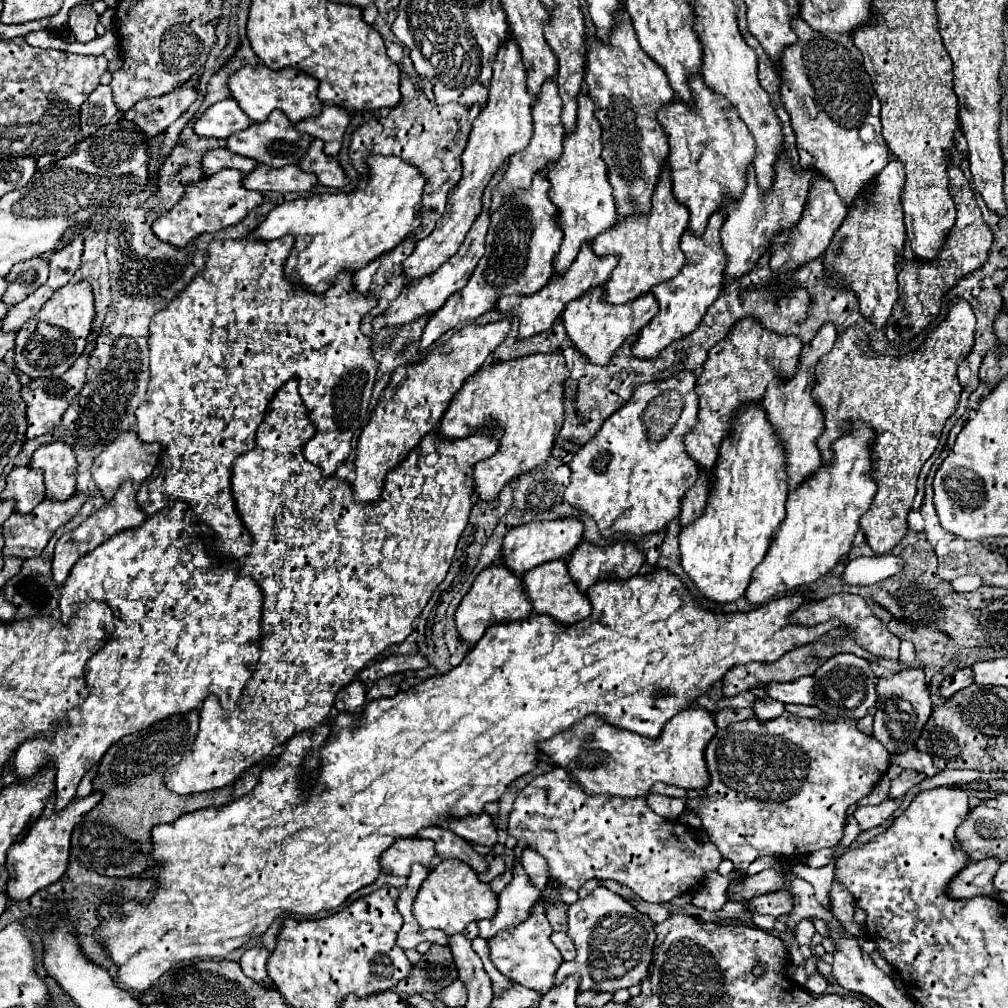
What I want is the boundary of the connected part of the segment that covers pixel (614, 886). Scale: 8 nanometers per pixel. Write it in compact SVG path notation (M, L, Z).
M601 881L601 885L603 887L607 887L609 891L613 891L613 893L617 893L617 895L621 895L623 899L627 899L639 913L645 913L653 923L661 923L661 921L665 921L667 919L667 915L669 915L669 911L665 909L665 905L653 905L653 903L645 903L645 901L641 901L633 891L629 891L627 887L623 887L623 885L619 885L617 881Z

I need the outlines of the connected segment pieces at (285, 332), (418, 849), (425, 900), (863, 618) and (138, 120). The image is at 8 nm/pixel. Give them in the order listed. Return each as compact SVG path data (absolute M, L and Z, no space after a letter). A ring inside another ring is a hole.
M281 237L277 241L263 241L263 239L239 239L239 241L219 241L213 239L207 247L207 263L205 269L199 271L197 277L193 277L193 281L189 283L189 287L185 287L165 309L161 309L159 313L155 313L151 317L149 323L149 367L151 367L151 381L149 381L149 389L145 395L145 401L137 407L135 417L137 417L137 437L145 443L161 443L163 453L159 459L159 465L155 467L153 475L149 475L149 479L145 479L145 483L139 485L137 491L137 503L139 507L147 513L153 515L157 511L161 511L167 503L171 501L187 501L193 509L193 519L205 523L213 533L215 533L215 543L213 541L205 541L211 555L215 555L215 559L219 559L219 555L229 555L229 559L243 559L249 555L249 547L253 543L253 537L249 535L249 531L245 531L245 525L241 523L241 517L237 515L235 503L233 503L233 495L231 495L231 467L233 461L241 455L251 451L256 445L256 430L263 421L263 411L267 409L269 401L273 399L275 391L289 379L299 379L299 393L301 399L305 403L305 407L309 409L309 419L311 423L317 427L315 437L305 445L303 455L305 459L309 459L313 465L319 465L323 469L323 475L329 477L335 473L337 465L343 463L349 453L351 453L351 439L353 439L353 431L359 427L359 423L363 423L363 419L367 417L367 407L369 407L369 399L371 399L371 389L373 389L373 381L375 381L375 371L377 371L377 361L373 359L371 353L371 339L367 335L361 333L361 319L363 315L367 315L375 305L377 299L373 299L373 295L363 295L359 291L355 291L353 287L353 273L351 271L343 271L337 277L337 283L333 283L333 287L329 287L329 291L325 291L325 295L309 295L309 291L305 291L301 285L293 285L291 281L285 279L283 273L283 265L289 257L289 251L293 247L293 237Z
M417 837L397 839L397 843L393 843L393 847L389 847L381 855L381 871L407 877L413 863L433 867L433 859L435 859L435 847L431 841Z
M441 861L423 881L413 905L413 915L423 931L441 929L447 935L461 933L471 921L489 919L497 911L497 895L489 883L479 881L477 873L463 861Z
M839 593L839 595L831 595L827 599L821 601L809 601L805 605L801 605L793 615L791 615L791 623L799 623L799 625L815 625L815 623L825 623L831 619L841 619L845 623L845 629L849 631L849 639L853 639L855 643L859 643L865 651L873 653L875 657L889 657L889 659L897 659L899 657L899 639L887 629L887 625L875 617L871 613L871 609L867 607L867 603L859 597L859 595L849 595L849 593Z
M179 87L169 95L141 99L133 107L133 123L153 139L163 133L197 99L195 87Z

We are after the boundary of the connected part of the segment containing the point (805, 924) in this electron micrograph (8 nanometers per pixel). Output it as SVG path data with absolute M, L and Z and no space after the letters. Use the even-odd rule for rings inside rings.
M803 919L803 921L797 925L795 937L797 937L799 945L803 945L803 943L811 943L811 937L813 937L813 933L815 933L815 927L813 927L813 923L811 923L809 919Z

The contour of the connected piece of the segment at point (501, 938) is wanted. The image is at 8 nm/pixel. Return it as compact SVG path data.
M539 899L533 905L533 911L529 913L529 919L525 919L525 923L519 923L517 927L511 927L509 931L501 931L501 935L495 935L493 939L487 941L489 949L491 949L489 957L491 957L493 965L501 973L505 973L509 979L537 991L539 995L545 995L553 987L555 971L563 963L559 949L549 939L551 933L553 933L553 929L545 917L545 903L541 903L541 899Z

